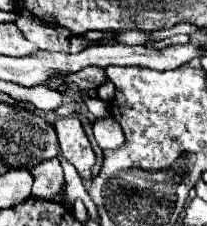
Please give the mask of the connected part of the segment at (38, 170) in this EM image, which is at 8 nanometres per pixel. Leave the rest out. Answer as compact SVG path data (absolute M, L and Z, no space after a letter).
M46 159L30 167L30 173L34 177L34 187L32 187L34 197L50 199L54 193L60 193L60 187L64 183L64 173L58 159Z

